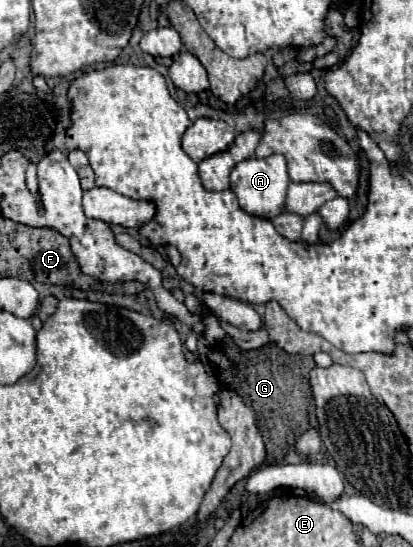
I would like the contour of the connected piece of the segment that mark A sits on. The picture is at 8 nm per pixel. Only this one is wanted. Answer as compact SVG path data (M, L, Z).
M272 154L268 158L248 158L236 164L236 168L230 174L230 188L238 196L240 206L254 216L264 216L264 218L276 218L286 210L286 192L288 192L288 168L286 168L286 158L282 154Z

